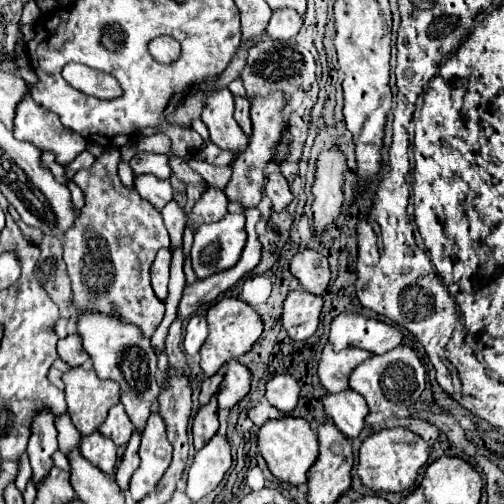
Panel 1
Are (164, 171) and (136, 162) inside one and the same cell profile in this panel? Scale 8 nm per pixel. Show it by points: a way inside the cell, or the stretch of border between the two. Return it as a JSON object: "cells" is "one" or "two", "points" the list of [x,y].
{"cells":"one","points":[[150,164]]}

